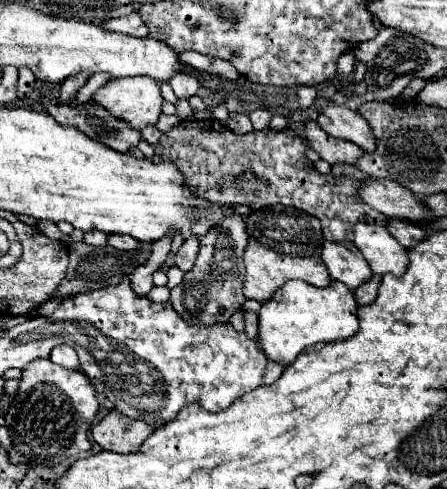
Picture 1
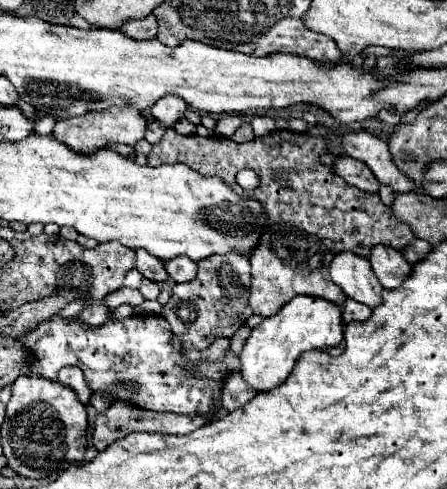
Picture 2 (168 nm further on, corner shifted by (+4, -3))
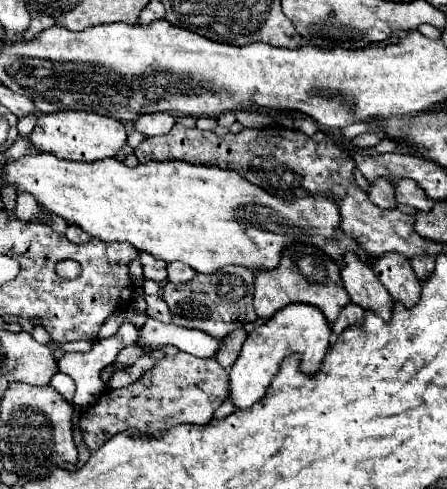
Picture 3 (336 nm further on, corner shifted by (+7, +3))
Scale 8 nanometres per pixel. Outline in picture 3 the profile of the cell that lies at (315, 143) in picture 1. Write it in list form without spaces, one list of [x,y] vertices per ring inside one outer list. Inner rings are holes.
[[[377,181],[377,185],[371,185],[369,191],[369,199],[379,205],[381,209],[395,209],[397,201],[395,201],[395,187],[389,181]]]

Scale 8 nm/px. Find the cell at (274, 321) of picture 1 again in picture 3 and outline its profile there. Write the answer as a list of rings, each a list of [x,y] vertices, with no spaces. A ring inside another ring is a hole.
[[[287,305],[269,321],[259,325],[243,343],[243,349],[229,371],[229,399],[235,409],[243,411],[255,405],[269,389],[271,377],[275,377],[281,361],[293,353],[301,355],[301,369],[307,375],[315,375],[329,351],[329,335],[331,327],[319,309],[311,305]]]

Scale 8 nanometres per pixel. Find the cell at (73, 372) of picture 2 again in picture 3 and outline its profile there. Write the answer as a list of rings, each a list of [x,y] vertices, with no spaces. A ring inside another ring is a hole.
[[[123,321],[123,325],[119,327],[119,331],[113,337],[95,341],[95,345],[93,345],[93,349],[89,353],[67,353],[67,355],[63,355],[57,361],[59,363],[59,371],[65,373],[65,375],[69,375],[75,381],[75,385],[77,385],[75,399],[73,399],[73,407],[75,409],[85,409],[85,407],[93,405],[93,401],[97,401],[97,397],[101,397],[101,393],[105,391],[105,383],[99,379],[101,369],[105,369],[107,365],[111,365],[113,359],[119,355],[119,351],[125,349],[125,347],[135,345],[135,341],[137,341],[137,329],[135,329],[135,325],[129,323],[129,321]]]

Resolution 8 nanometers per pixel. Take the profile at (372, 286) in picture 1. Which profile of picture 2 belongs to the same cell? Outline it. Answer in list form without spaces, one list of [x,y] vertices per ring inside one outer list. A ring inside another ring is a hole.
[[[346,299],[344,305],[342,305],[342,319],[344,323],[350,323],[350,321],[364,321],[368,319],[370,315],[370,307],[364,305],[364,303],[358,303],[354,299]]]

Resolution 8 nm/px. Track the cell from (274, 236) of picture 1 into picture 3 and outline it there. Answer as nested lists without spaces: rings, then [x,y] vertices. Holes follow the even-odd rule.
[[[291,245],[285,249],[281,265],[273,273],[255,273],[255,313],[263,319],[273,317],[279,309],[291,303],[309,303],[317,307],[329,325],[333,325],[345,305],[349,305],[349,293],[345,293],[341,273],[335,261],[309,245]]]

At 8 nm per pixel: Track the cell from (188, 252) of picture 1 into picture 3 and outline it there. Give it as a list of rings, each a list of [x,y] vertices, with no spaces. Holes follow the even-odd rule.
[[[179,261],[169,263],[167,271],[169,271],[169,277],[167,277],[167,279],[169,279],[171,283],[175,283],[175,285],[191,281],[191,279],[195,277],[195,273],[197,273],[193,267],[189,267],[189,265],[185,265],[185,263],[179,263]]]

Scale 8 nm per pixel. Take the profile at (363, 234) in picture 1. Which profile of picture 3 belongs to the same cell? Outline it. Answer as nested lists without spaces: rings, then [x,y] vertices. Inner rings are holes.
[[[387,253],[375,259],[373,271],[385,285],[385,289],[391,293],[395,303],[401,303],[407,309],[417,305],[421,297],[421,281],[417,279],[411,263],[403,255]]]

